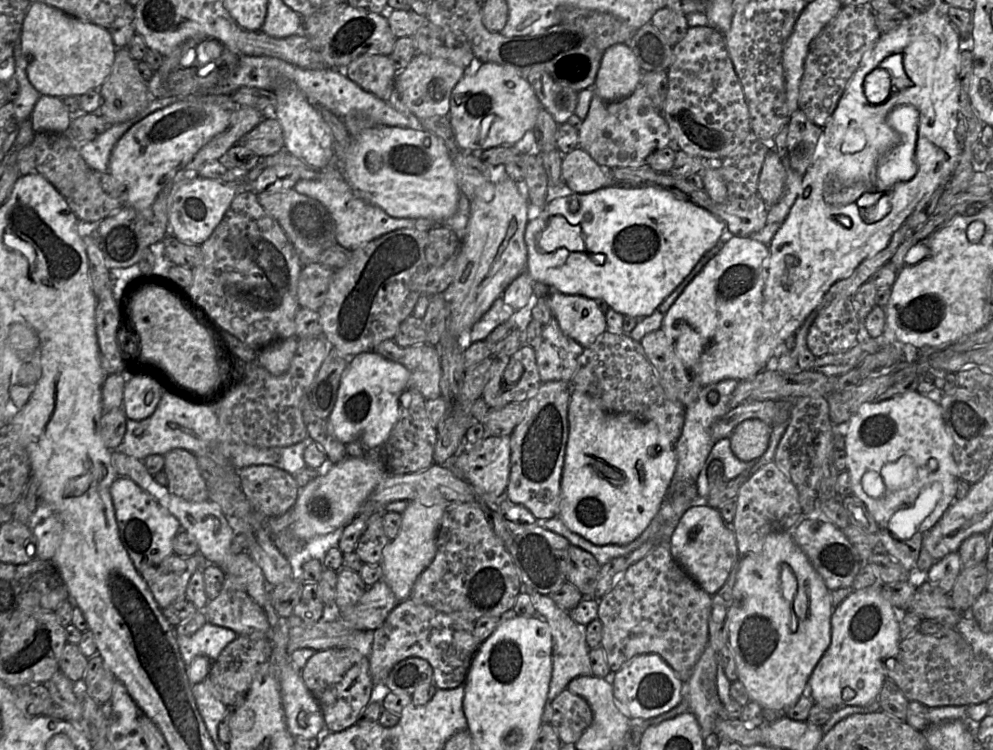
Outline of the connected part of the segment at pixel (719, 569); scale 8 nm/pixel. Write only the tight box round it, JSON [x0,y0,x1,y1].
[669,499,740,595]

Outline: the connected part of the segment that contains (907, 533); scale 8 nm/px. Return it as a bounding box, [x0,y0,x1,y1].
[845,391,957,573]

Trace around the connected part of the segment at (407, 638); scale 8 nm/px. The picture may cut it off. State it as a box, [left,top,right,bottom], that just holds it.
[369,598,481,689]

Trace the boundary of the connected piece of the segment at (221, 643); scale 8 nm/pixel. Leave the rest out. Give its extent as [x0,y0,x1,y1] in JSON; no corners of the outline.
[176,623,237,666]

